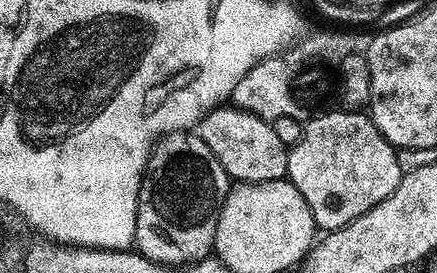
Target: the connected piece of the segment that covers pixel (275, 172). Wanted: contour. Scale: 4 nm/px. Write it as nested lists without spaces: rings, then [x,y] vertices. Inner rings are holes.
[[[223,104],[217,110],[211,110],[196,130],[208,144],[211,155],[217,165],[227,170],[235,183],[271,182],[277,178],[286,178],[288,168],[288,146],[273,130],[265,118],[258,118],[247,110],[239,110],[230,104]]]

